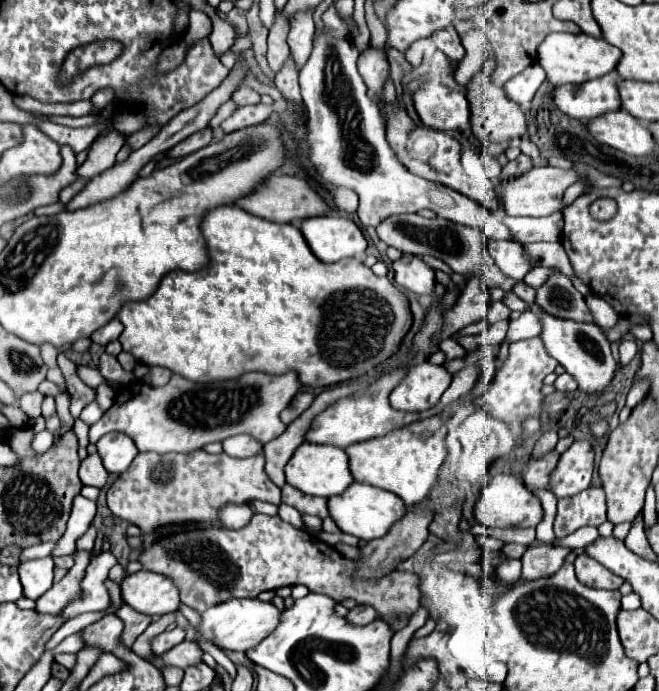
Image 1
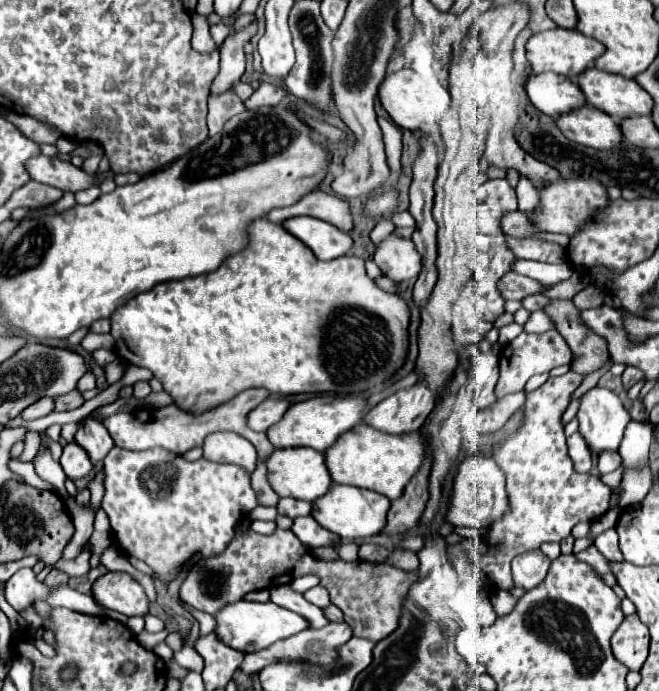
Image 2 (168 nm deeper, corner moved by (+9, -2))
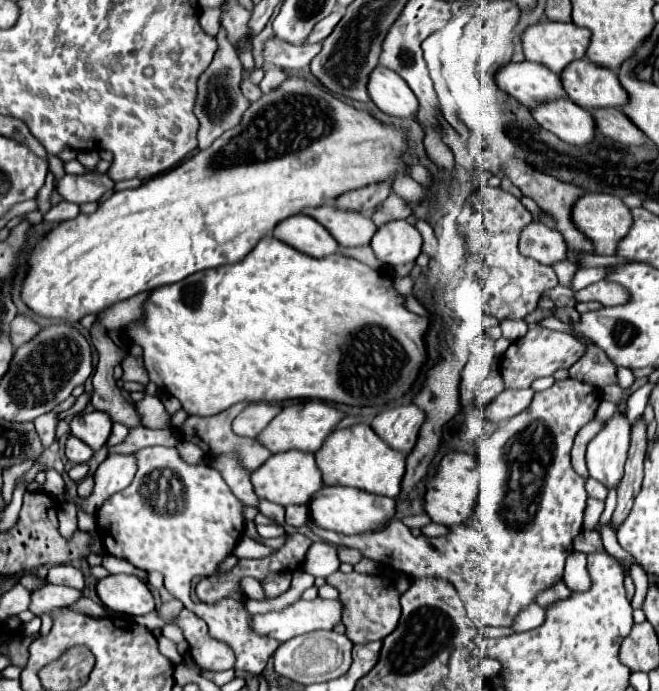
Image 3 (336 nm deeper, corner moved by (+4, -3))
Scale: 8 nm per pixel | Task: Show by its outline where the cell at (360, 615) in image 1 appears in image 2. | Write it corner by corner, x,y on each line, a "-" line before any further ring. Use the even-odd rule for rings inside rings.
330,622
324,628
308,628
304,632
298,632
296,636
278,640
270,648
264,648
264,650
258,650
258,652
252,652
252,654
246,654
240,670
244,674
252,674
252,672
260,672
266,664
272,664
272,662
298,662
298,660
300,662
304,662
304,660
306,662
314,662
318,666
330,664
330,662
336,662
338,648
342,644
346,644
350,638
352,638
352,628
346,622

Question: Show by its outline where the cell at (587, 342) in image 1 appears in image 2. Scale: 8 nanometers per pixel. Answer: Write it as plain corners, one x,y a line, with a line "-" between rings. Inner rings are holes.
592,388
582,396
578,420
580,420
580,434
584,436
588,450
600,456
602,452
618,452
624,428
632,418
614,392
610,392
608,388

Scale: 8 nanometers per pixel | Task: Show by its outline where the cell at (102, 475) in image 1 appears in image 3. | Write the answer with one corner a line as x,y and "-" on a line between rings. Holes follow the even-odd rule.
67,437
67,445
65,445
65,455
73,465
79,463
87,463
93,455
93,449
89,445
83,445
83,441
79,441
77,437

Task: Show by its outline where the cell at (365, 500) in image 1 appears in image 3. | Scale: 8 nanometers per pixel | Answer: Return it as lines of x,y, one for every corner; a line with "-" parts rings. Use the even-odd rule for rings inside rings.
323,487
309,503
311,519
319,527
329,529
329,531
337,531
343,535
377,531
395,515
395,507
397,507
395,499
389,499
383,495
369,495
367,491
361,491
355,487

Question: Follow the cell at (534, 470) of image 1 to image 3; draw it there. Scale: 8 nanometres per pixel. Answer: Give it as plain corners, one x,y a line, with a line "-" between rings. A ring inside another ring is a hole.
577,379
555,381
549,389
535,393
531,405
499,427
493,435
487,437
487,451
485,451
485,437
477,439
477,461
481,473
481,497
477,503
475,517
467,525
451,527
451,533
445,537
425,537
425,535
411,535
409,527
401,521
391,521
385,529
377,533
363,533
363,535
343,535
335,531
327,531
317,527
313,521
305,523
311,533
327,543
333,545
347,545
359,549
365,557
389,561
391,567
413,575
413,577
441,577
455,585
459,597
465,603
467,615
473,619
477,629
487,625
505,625
511,627
513,617
533,603
535,595
545,587
553,585
563,575
563,565
567,555
571,553
573,537
581,531
585,509
587,509
587,491
585,478
577,475
571,465
571,447
575,433
591,421
595,409
599,405
599,391
593,385
587,385

